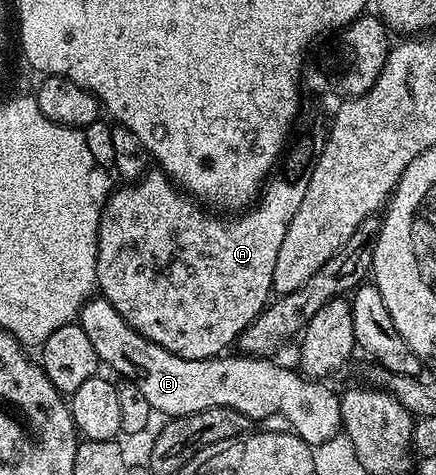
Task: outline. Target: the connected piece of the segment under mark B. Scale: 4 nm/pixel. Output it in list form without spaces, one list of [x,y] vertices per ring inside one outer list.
[[[102,296],[87,300],[77,320],[87,331],[98,361],[106,363],[122,379],[137,385],[158,415],[172,418],[217,407],[239,410],[257,422],[279,412],[289,422],[288,427],[313,448],[340,431],[338,393],[323,385],[326,383],[281,366],[274,359],[244,354],[222,354],[211,359],[179,358],[158,343],[143,338]]]

